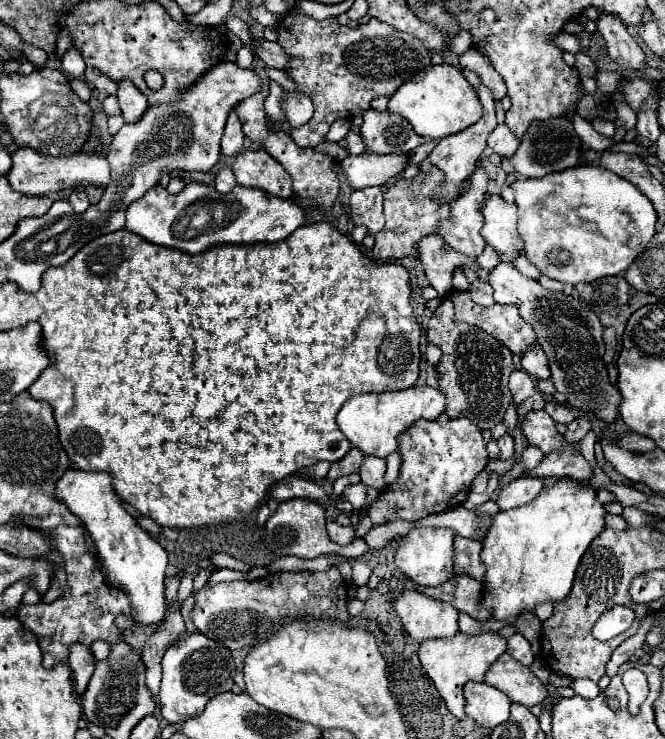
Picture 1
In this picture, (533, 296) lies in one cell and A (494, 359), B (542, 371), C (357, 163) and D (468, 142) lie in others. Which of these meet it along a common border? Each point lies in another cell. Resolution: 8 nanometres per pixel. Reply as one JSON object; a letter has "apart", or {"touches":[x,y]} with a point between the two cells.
{"A":"apart","B":{"touches":[546,358]},"C":"apart","D":"apart"}

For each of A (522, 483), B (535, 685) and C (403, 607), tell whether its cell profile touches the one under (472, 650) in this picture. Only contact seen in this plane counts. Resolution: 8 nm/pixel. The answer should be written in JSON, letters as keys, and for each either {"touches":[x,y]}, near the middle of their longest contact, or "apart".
{"A":"apart","B":{"touches":[495,661]},"C":{"touches":[439,638]}}

